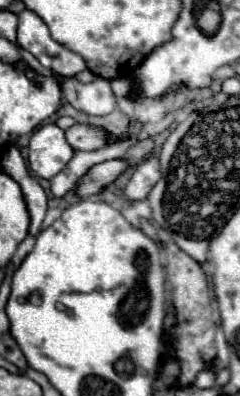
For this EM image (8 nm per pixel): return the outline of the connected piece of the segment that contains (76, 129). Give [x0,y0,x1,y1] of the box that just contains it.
[67,124,109,150]

